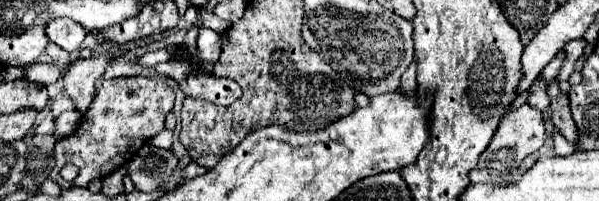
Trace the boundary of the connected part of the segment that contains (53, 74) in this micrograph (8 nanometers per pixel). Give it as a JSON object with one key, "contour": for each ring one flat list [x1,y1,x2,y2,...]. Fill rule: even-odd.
{"contour":[[31,65,25,67,25,79,41,85,49,85,61,77,61,69,57,65]]}

